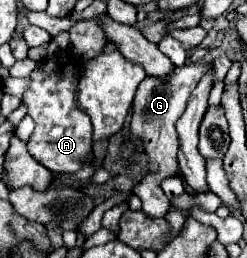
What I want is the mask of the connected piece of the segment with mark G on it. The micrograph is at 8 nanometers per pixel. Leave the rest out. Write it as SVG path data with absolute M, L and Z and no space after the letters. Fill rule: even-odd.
M190 63L182 67L174 67L172 73L164 77L146 77L134 97L132 103L132 123L130 131L142 141L144 153L148 157L148 175L138 181L138 185L132 189L140 199L142 199L142 211L148 217L164 217L170 209L170 201L166 199L160 183L168 177L178 175L180 163L178 163L178 147L180 147L180 137L176 133L176 121L182 117L184 107L188 103L188 97L192 95L194 87L202 79L210 65L204 63Z

